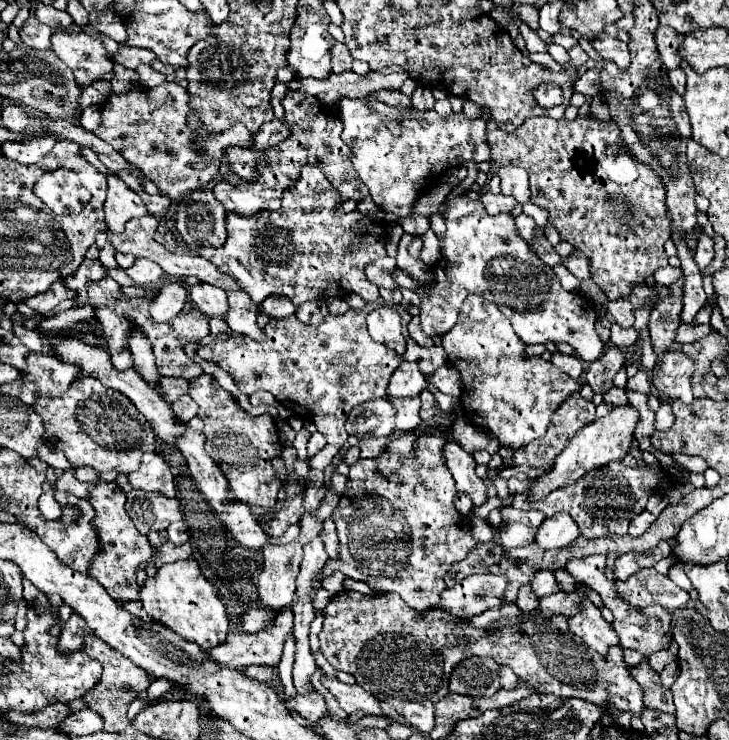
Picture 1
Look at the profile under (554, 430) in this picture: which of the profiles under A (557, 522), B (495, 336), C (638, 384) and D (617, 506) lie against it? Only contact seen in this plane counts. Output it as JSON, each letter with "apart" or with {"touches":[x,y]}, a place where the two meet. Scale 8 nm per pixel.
{"A":"apart","B":{"touches":[549,422]},"C":"apart","D":"apart"}

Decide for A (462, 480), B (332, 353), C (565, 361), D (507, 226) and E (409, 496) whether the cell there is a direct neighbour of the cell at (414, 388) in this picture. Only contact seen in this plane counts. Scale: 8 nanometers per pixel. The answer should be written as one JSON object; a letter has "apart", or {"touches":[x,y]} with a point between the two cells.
{"A":"apart","B":{"touches":[398,366]},"C":"apart","D":"apart","E":"apart"}

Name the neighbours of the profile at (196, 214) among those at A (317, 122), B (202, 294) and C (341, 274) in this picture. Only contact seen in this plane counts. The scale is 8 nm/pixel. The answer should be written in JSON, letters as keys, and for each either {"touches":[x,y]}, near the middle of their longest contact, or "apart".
{"A":{"touches":[214,194]},"B":"apart","C":{"touches":[226,238]}}

